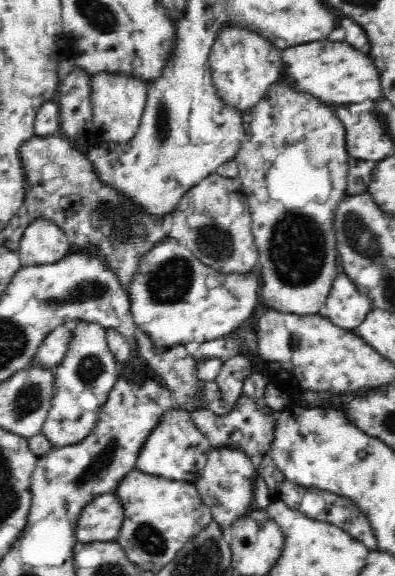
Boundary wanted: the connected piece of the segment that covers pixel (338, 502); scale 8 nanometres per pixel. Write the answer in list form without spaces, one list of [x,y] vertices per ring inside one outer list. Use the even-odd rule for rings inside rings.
[[[324,490],[318,496],[328,501],[325,502],[324,509],[314,516],[316,520],[340,526],[342,530],[350,532],[350,536],[362,540],[368,548],[378,546],[374,530],[366,518],[366,514],[362,511],[362,507],[356,503],[356,499],[330,491],[324,492]]]

